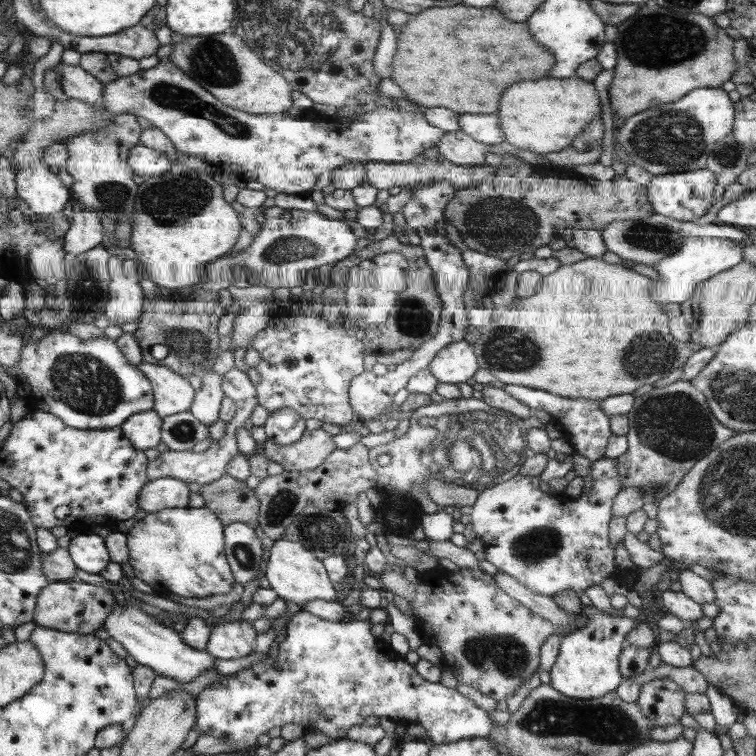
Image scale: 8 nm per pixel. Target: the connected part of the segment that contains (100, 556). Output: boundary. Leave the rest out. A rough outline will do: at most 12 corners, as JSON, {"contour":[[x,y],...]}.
{"contour":[[78,533],[67,548],[76,568],[99,575],[111,560],[104,538]]}

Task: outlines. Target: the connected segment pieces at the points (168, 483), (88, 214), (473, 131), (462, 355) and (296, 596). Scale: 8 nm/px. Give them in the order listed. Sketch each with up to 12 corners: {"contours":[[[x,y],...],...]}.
{"contours":[[[150,478],[140,490],[145,513],[187,507],[185,481]],[[96,210],[71,215],[63,252],[72,255],[99,245],[105,228]],[[461,114],[459,129],[475,142],[504,142],[497,114]],[[461,339],[441,348],[427,369],[455,386],[478,368],[475,349]],[[273,541],[264,577],[299,607],[333,602],[335,590],[311,551]]]}

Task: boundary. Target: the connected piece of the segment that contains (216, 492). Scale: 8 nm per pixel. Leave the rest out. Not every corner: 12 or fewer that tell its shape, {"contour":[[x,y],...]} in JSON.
{"contour":[[225,474],[201,485],[203,507],[225,525],[257,528],[259,498]]}

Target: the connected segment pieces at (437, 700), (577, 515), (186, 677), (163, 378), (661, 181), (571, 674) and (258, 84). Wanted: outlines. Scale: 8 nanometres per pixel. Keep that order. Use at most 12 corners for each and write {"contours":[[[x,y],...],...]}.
{"contours":[[[298,611],[277,656],[194,697],[234,751],[369,716],[486,738],[473,701],[381,648],[369,621]],[[615,459],[559,503],[519,473],[480,491],[468,528],[529,591],[612,576]],[[113,604],[102,626],[136,664],[177,682],[213,669],[141,610]],[[165,365],[136,367],[151,382],[152,409],[164,418],[188,410],[195,391]],[[706,168],[652,176],[655,213],[694,221],[714,203]],[[580,604],[588,622],[561,636],[549,685],[574,699],[615,691],[615,614]],[[238,35],[185,37],[168,62],[229,108],[286,113],[285,79]]]}

